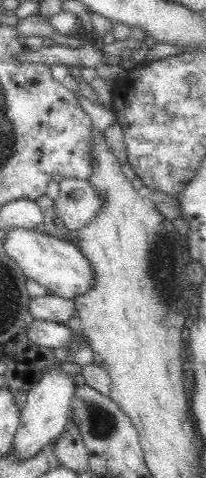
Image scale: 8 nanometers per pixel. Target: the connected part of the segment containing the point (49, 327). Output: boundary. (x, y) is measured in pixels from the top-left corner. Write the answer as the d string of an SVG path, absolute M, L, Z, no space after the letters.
M35 319L26 330L26 338L34 346L57 349L67 347L74 332L66 325L53 321Z

